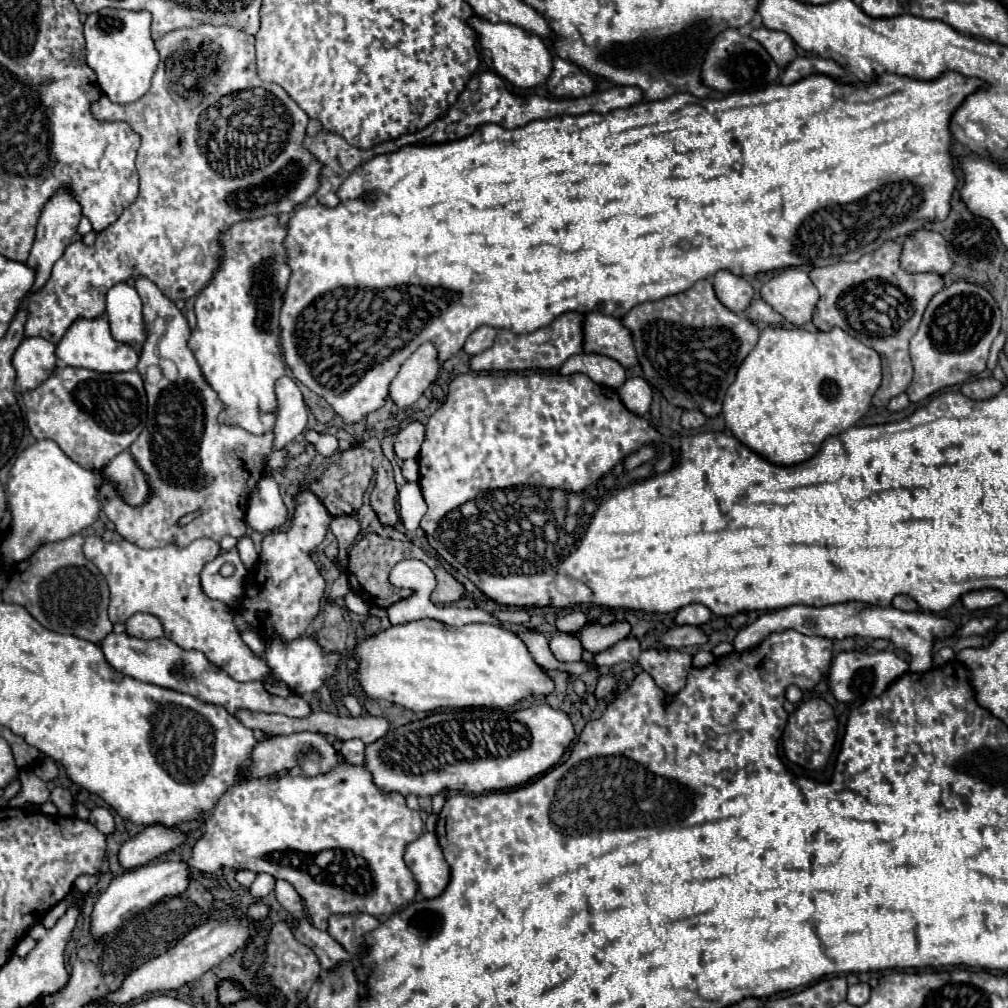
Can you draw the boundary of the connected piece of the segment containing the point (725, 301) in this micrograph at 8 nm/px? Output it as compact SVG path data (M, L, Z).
M725 270L713 276L713 288L721 304L737 314L743 312L753 300L753 286L747 280L733 276L731 272Z

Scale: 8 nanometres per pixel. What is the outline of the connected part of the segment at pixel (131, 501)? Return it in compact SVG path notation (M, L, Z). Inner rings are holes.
M129 450L117 454L107 464L107 468L103 470L103 480L113 482L117 492L121 494L121 498L133 508L143 506L153 494L145 472L137 466L137 462Z

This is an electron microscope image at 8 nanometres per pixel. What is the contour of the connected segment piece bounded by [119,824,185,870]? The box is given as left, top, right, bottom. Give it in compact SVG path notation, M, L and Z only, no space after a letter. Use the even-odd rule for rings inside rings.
M159 824L147 826L141 834L125 842L119 850L119 862L123 868L137 868L149 860L183 844L185 834L179 828L165 828Z

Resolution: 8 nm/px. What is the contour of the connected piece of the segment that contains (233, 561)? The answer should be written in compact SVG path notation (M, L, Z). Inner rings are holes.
M229 550L219 554L209 564L205 564L205 568L201 570L201 588L209 598L219 600L231 608L237 608L245 594L245 588L243 588L245 576L247 576L247 570L241 564L237 550ZM223 564L231 564L235 568L231 576L221 576Z

